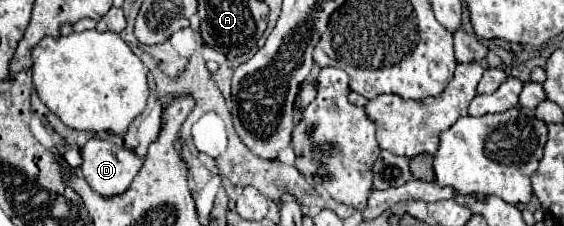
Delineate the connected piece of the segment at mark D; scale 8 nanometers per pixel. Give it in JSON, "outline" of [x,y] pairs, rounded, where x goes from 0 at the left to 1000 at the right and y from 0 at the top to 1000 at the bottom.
{"outline":[[[158,615],[144,659],[144,695],[144,774],[168,854],[190,881],[222,854],[254,739],[254,704],[239,668],[183,615]]]}

